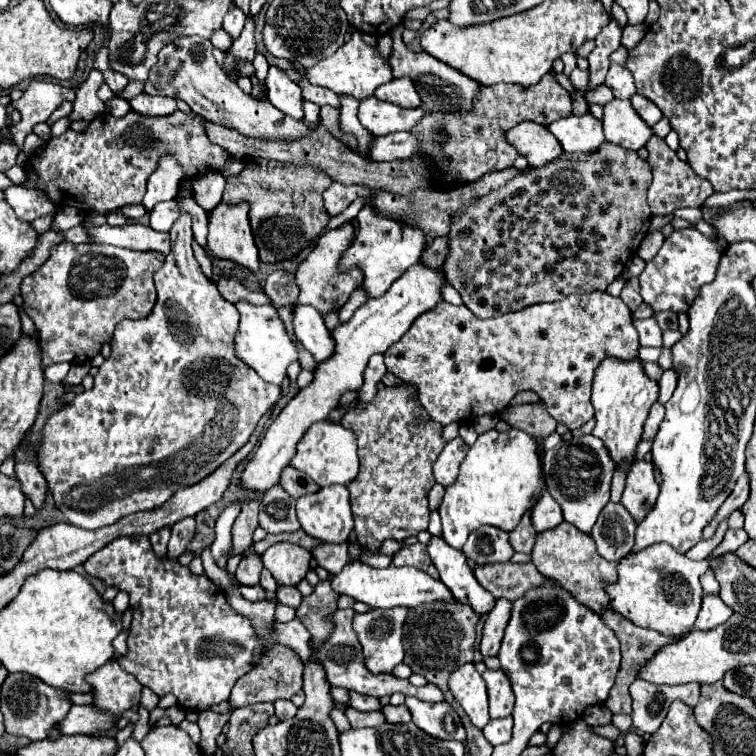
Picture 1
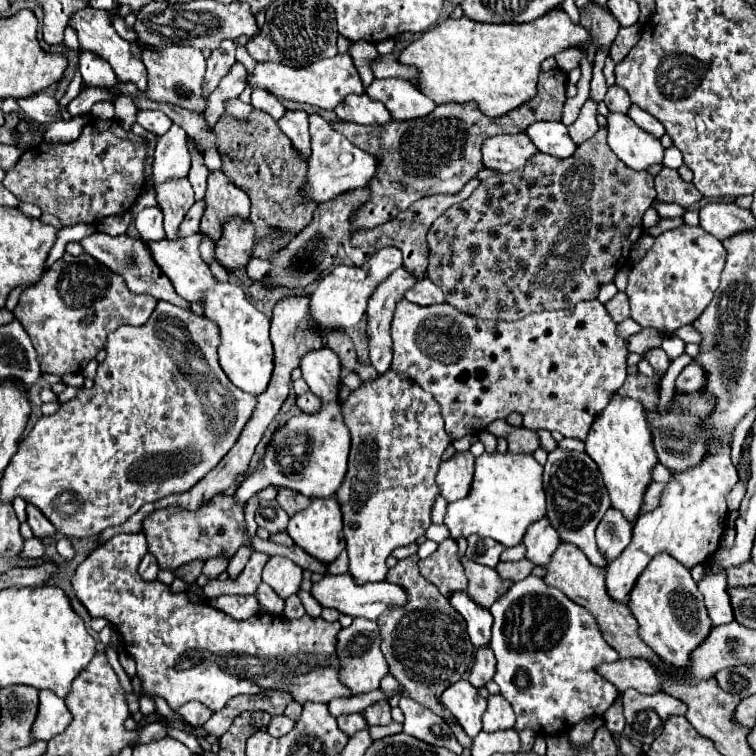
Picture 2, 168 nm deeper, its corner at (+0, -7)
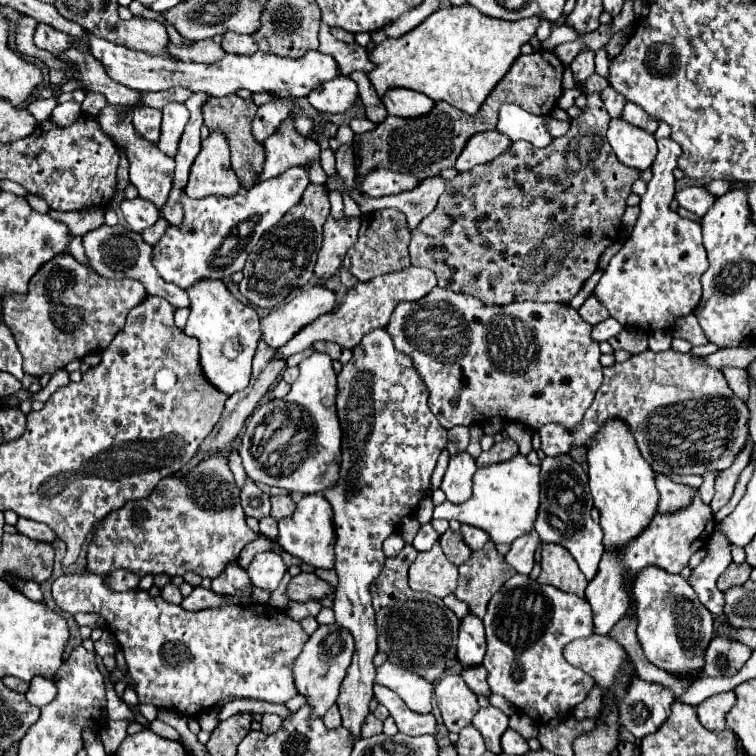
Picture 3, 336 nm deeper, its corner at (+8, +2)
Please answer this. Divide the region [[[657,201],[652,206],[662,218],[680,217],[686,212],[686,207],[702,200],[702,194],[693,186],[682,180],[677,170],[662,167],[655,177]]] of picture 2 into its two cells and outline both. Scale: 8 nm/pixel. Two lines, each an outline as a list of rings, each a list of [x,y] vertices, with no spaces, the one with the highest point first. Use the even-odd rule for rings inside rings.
[[[662,167],[661,172],[655,177],[655,189],[657,201],[676,203],[685,208],[703,199],[693,183],[682,180],[678,171],[671,168]]]
[[[654,201],[652,206],[655,208],[656,212],[659,213],[659,216],[662,218],[675,218],[676,216],[680,217],[684,215],[684,212],[686,212],[685,207],[679,206],[676,203],[662,203],[659,201]]]

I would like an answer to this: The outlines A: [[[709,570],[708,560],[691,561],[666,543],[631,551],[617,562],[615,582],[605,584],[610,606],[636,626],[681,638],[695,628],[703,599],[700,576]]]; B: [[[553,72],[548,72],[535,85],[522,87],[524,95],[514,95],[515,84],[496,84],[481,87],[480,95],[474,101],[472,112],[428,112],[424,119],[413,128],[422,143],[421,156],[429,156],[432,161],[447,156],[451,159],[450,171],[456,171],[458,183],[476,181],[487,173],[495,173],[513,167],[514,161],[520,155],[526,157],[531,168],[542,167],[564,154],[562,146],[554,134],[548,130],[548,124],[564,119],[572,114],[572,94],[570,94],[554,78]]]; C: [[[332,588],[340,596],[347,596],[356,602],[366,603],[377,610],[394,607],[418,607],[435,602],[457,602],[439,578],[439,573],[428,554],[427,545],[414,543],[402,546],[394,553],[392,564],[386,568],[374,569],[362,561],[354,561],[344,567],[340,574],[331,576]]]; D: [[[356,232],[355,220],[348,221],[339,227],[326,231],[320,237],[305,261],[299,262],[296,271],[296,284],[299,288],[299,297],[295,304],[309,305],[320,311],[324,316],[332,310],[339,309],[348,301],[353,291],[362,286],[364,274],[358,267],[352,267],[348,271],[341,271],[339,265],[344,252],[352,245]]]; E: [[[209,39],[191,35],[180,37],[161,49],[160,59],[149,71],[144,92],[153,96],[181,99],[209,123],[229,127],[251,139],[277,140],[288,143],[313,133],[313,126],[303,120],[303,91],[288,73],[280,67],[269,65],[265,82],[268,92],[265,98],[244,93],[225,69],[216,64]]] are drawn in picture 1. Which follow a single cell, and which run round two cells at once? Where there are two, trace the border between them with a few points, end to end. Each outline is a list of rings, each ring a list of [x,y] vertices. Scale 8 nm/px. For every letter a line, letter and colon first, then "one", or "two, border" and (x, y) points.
A: one
B: two, border (546, 126), (538, 122), (523, 120), (504, 134), (504, 138), (519, 154)
C: two, border (391, 564), (419, 567), (438, 578)
D: one
E: two, border (265, 98), (286, 114), (302, 120)

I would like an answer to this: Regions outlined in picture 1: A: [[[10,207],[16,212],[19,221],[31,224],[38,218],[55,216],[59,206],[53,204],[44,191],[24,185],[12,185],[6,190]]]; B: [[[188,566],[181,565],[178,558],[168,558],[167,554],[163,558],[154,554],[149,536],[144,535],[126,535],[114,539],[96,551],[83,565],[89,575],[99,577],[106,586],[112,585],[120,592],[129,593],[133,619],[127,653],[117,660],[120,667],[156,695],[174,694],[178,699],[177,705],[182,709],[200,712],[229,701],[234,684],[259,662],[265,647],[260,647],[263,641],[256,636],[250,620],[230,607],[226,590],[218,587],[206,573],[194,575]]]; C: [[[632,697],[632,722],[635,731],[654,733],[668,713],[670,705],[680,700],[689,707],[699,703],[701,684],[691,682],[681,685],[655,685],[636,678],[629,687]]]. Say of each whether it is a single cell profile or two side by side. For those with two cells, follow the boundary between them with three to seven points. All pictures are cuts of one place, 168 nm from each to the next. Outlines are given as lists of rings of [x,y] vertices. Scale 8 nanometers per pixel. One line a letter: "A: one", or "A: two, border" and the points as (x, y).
A: one
B: one
C: one

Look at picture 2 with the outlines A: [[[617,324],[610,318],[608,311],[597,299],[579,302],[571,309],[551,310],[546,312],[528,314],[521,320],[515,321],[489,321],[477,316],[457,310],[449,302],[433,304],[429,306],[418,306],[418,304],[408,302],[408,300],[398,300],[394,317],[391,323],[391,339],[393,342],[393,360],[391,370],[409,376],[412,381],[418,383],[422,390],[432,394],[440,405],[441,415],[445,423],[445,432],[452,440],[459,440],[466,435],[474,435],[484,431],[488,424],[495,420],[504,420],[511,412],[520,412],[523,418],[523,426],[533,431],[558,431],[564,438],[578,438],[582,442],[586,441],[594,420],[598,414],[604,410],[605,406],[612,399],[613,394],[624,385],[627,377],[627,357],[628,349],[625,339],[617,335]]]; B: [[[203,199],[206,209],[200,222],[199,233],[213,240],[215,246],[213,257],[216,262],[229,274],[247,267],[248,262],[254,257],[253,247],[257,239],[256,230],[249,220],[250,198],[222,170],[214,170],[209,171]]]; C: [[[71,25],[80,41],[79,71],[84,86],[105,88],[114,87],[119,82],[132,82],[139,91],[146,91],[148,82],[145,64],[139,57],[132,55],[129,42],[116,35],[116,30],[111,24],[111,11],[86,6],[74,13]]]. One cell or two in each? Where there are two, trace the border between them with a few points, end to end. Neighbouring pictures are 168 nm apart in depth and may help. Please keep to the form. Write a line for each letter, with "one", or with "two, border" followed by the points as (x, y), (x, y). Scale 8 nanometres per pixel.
A: one
B: two, border (248, 219), (239, 214), (230, 216), (222, 223), (220, 235), (214, 243)
C: two, border (81, 49), (87, 49), (99, 55), (109, 65), (119, 81)

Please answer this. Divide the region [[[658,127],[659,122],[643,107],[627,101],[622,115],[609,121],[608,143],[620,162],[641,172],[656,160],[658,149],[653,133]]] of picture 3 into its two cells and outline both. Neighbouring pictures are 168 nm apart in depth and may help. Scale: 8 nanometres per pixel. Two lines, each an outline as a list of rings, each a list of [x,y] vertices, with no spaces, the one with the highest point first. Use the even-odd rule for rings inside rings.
[[[627,101],[626,106],[622,110],[621,117],[628,121],[628,124],[640,127],[640,129],[644,129],[647,133],[653,134],[659,127],[659,122],[656,119],[653,119],[650,114],[646,113],[643,107],[632,103],[632,101]]]
[[[623,117],[611,118],[607,139],[613,153],[624,165],[644,171],[656,160],[657,140],[651,133],[628,124]]]

